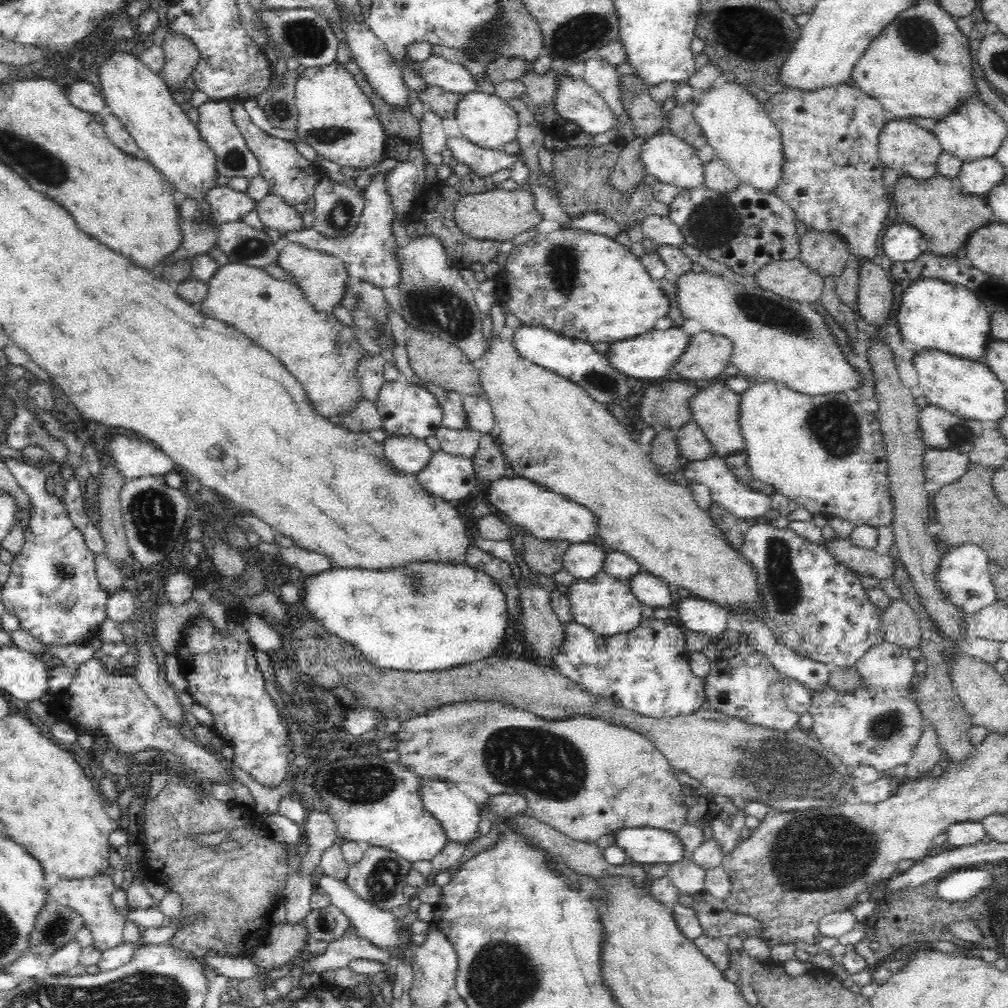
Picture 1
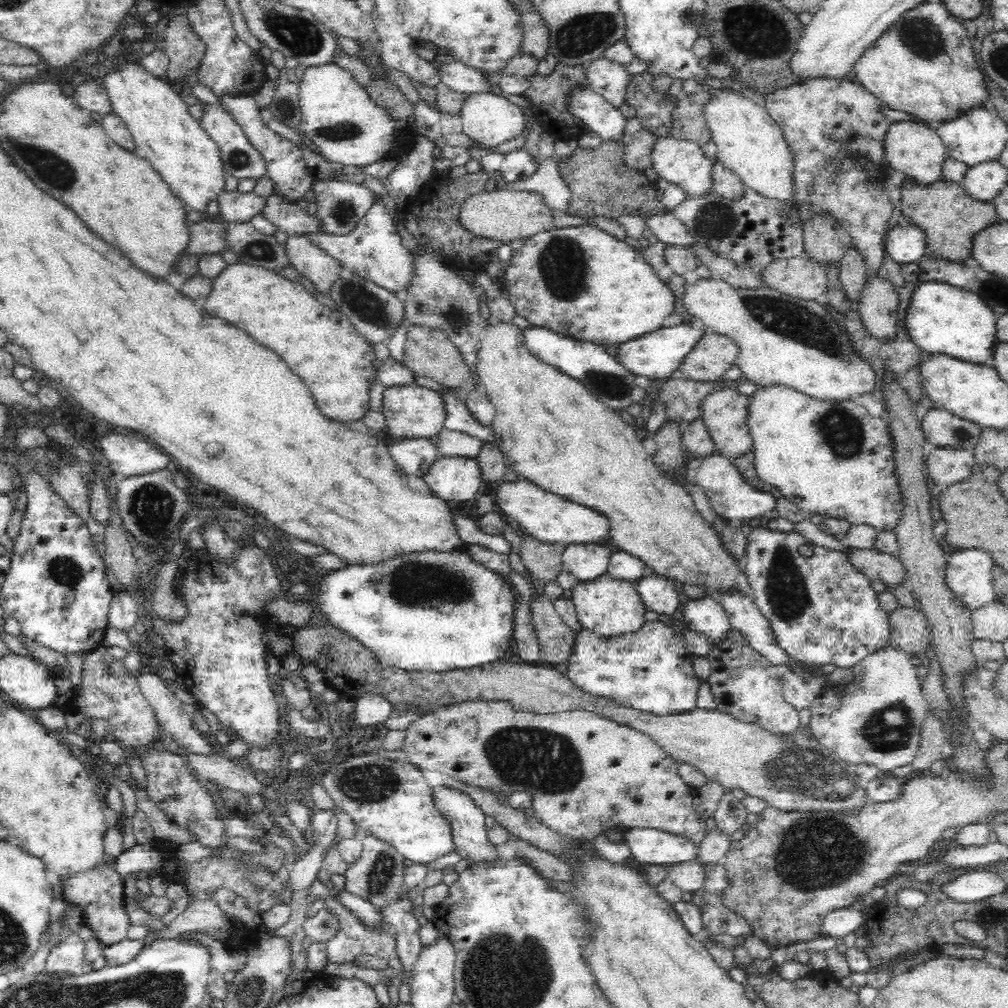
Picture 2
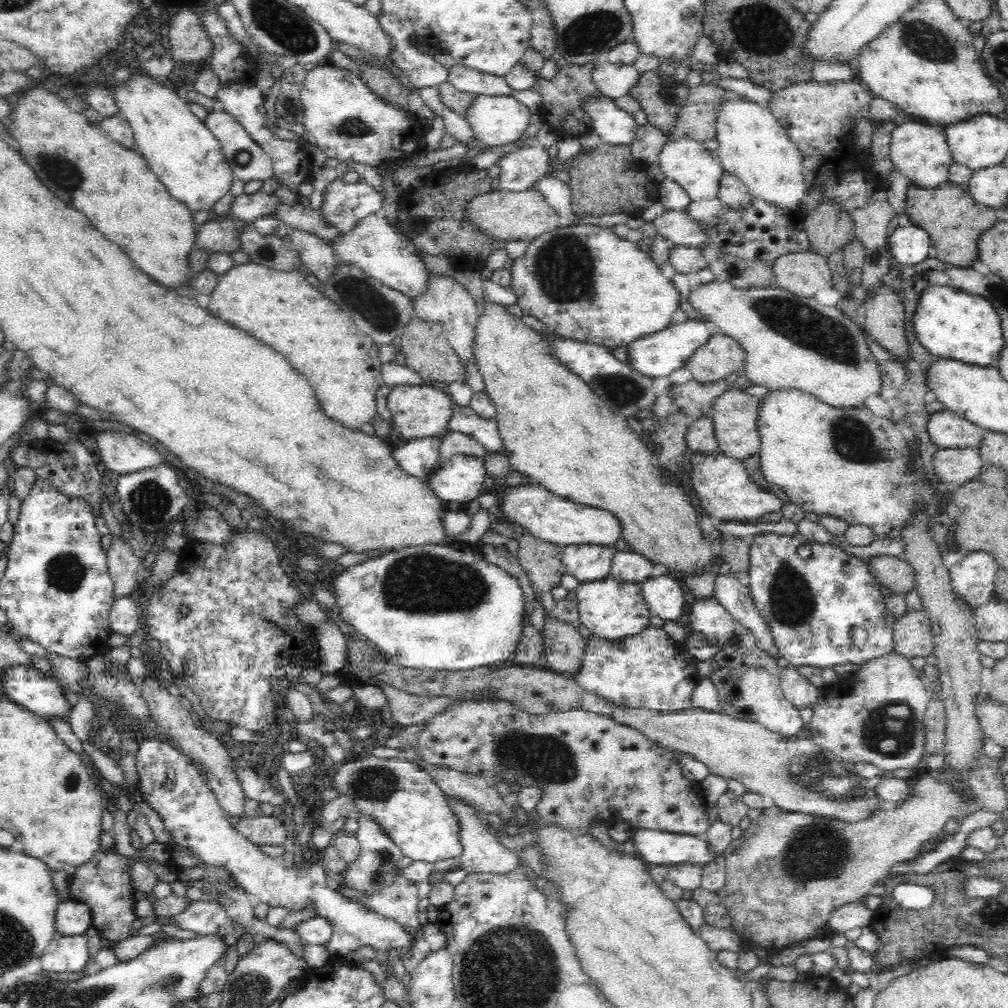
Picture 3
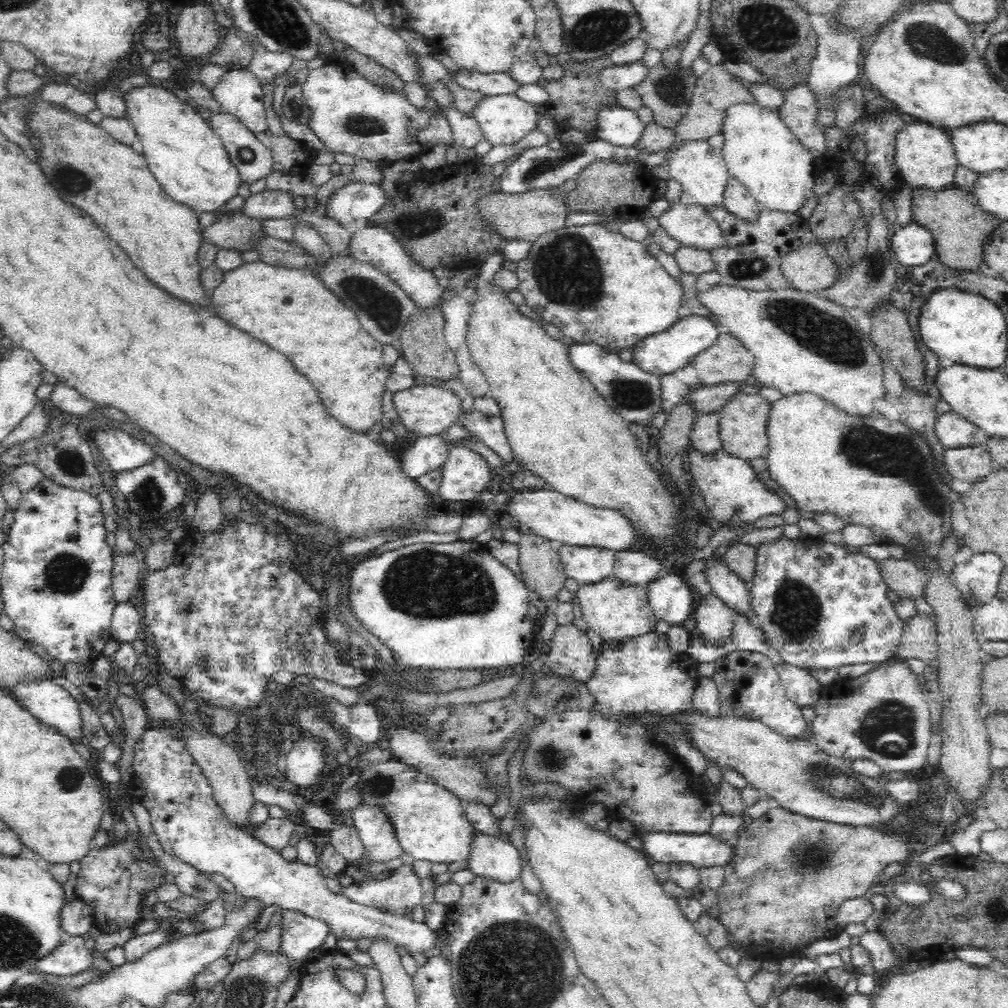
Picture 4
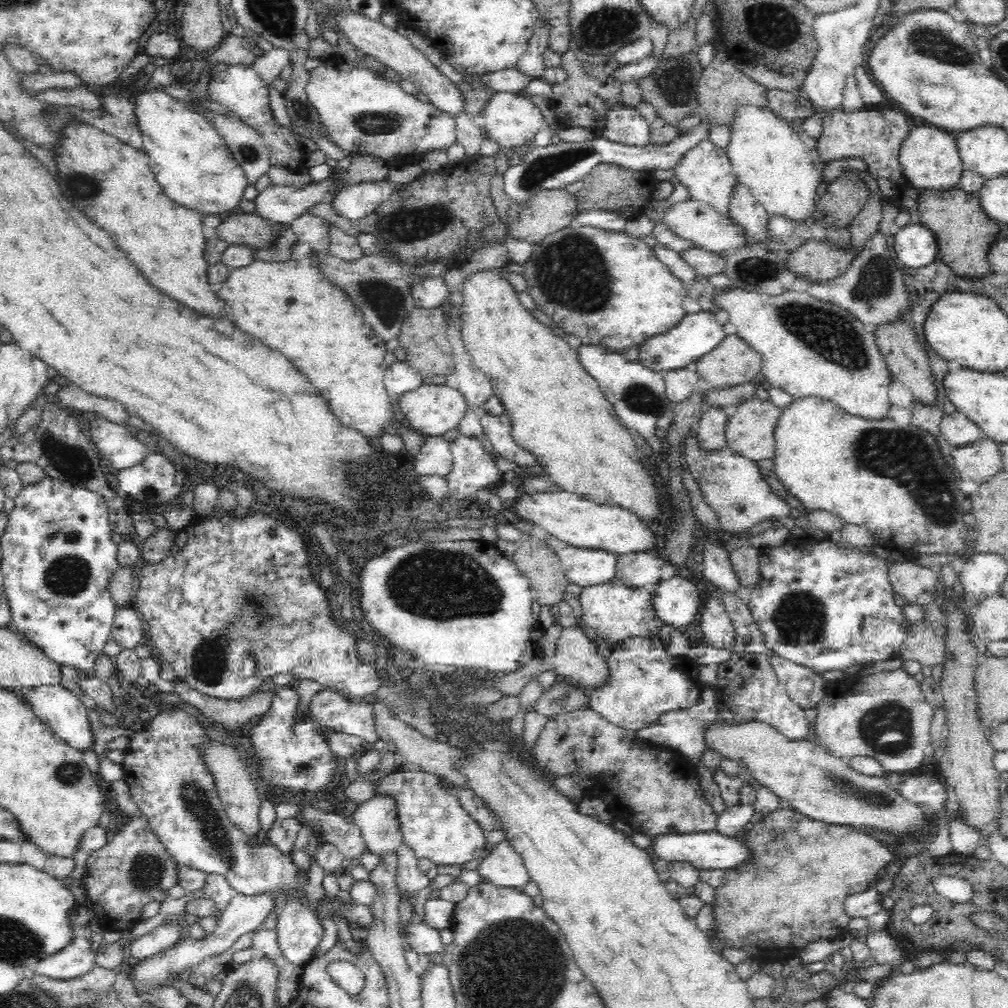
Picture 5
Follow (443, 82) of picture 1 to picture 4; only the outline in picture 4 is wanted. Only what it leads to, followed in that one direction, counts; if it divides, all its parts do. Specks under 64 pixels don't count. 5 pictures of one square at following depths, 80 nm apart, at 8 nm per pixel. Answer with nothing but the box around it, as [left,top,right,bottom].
[454,68,523,96]

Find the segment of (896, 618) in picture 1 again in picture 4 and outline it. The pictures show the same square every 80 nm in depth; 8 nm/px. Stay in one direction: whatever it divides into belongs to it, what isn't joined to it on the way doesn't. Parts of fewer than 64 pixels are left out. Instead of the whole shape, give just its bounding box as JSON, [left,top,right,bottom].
[897,616,938,664]

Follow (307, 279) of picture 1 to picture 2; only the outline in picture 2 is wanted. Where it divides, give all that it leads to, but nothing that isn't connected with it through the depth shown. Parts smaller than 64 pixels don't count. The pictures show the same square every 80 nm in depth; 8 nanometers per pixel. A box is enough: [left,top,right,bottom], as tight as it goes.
[285,234,343,293]

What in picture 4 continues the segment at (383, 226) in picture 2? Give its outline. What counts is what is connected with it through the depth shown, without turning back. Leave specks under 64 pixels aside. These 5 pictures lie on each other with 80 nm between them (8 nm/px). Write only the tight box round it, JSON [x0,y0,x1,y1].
[350,226,444,309]

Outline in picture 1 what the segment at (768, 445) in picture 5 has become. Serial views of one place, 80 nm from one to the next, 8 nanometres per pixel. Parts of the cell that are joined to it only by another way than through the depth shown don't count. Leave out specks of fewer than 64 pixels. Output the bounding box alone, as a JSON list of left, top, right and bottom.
[691,382,747,458]

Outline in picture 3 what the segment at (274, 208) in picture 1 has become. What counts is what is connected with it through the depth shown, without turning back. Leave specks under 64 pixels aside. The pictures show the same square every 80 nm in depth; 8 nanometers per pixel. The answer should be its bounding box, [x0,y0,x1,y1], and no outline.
[274,204,345,245]

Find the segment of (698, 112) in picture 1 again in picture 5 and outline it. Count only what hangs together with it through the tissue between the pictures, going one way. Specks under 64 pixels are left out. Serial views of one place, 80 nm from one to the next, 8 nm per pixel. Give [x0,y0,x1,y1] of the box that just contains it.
[726,106,822,223]

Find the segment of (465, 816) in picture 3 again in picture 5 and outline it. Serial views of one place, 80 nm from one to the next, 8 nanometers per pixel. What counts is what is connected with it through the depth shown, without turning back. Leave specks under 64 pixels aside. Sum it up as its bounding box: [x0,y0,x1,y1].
[478,840,531,892]

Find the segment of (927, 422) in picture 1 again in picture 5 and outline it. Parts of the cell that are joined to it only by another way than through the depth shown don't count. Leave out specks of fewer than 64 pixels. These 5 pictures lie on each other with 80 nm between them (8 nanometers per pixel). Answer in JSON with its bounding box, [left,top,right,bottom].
[939,411,987,447]

